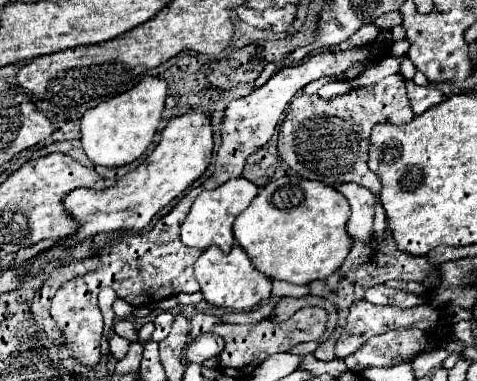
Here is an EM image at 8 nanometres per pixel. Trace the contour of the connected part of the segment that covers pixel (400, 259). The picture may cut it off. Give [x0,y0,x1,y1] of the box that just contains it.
[309,230,435,362]

